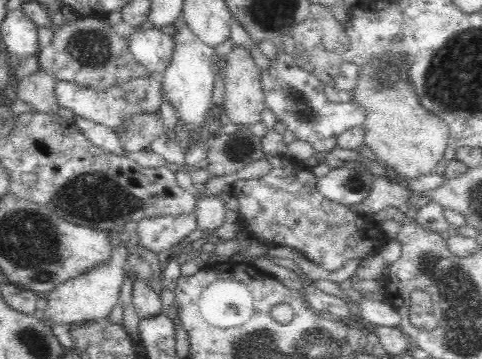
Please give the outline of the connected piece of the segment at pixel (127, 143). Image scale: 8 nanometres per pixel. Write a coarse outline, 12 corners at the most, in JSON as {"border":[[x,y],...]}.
{"border":[[137,117],[123,135],[129,152],[144,152],[163,132],[157,117]]}

